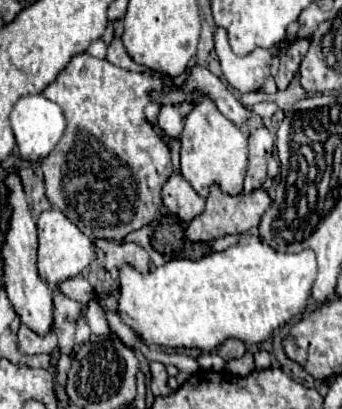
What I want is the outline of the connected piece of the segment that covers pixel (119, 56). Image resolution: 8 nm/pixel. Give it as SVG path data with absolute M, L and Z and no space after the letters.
M115 37L115 39L111 41L111 45L107 47L107 61L113 63L113 65L117 65L117 67L123 67L123 69L141 71L141 73L151 73L151 71L147 71L145 67L141 67L141 65L137 65L137 63L131 61L131 57L127 55L127 51L123 49L121 39L117 39L117 37Z

